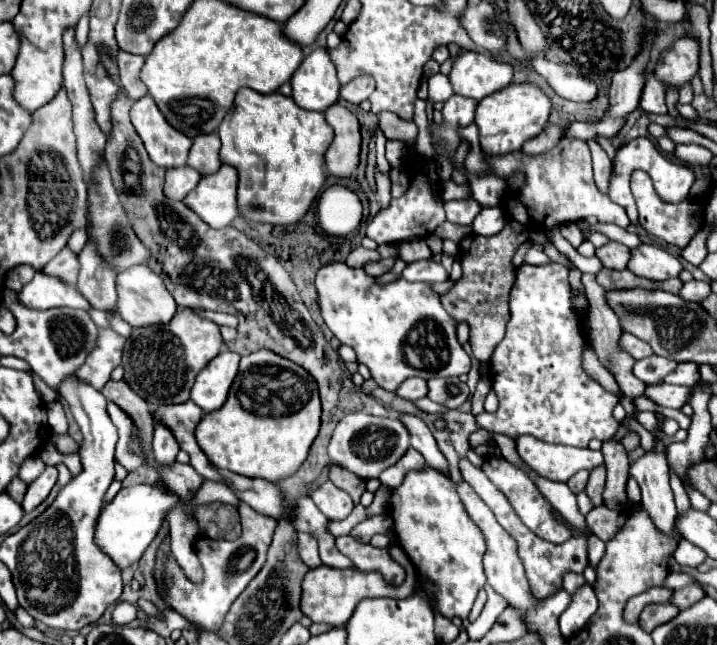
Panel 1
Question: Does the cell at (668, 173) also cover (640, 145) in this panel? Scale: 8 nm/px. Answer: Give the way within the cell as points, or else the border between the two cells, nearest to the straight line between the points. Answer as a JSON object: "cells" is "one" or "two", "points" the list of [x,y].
{"cells":"one","points":[[656,157]]}

